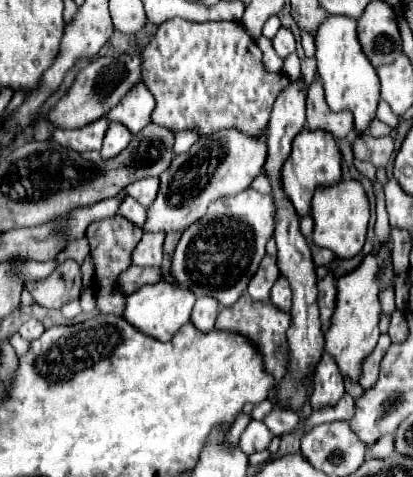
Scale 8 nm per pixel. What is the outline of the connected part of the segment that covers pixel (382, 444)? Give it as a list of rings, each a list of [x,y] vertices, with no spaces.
[[[384,435],[370,448],[371,458],[385,458],[395,450],[395,440],[392,435]]]

